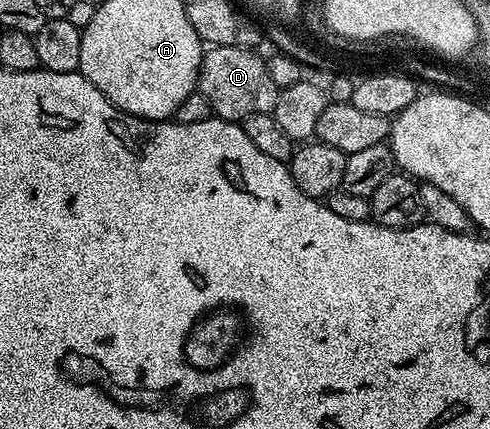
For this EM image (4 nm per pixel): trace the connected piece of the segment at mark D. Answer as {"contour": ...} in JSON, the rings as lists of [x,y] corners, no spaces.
{"contour":[[[219,44],[203,51],[197,91],[208,98],[210,111],[217,119],[240,122],[248,118],[248,114],[273,113],[280,89],[272,82],[272,74],[268,74],[266,60],[256,53],[248,48]]]}

